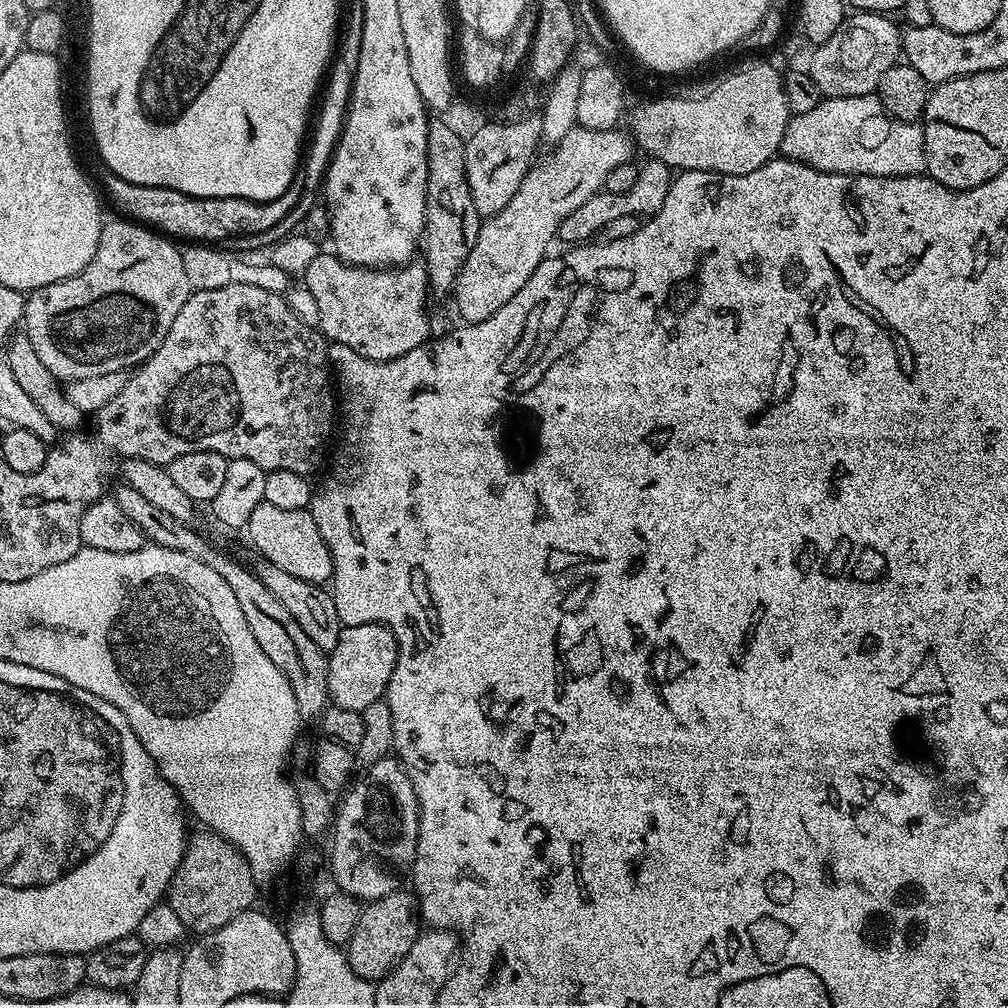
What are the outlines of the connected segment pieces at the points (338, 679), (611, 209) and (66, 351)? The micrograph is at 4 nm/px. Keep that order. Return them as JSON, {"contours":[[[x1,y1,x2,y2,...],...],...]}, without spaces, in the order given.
{"contours":[[[384,624,344,626,338,634,338,646,334,646,327,657,329,701,346,710,363,713,370,702,387,693,390,674,394,674,398,658,398,646,394,634]],[[651,158,645,159,638,174,638,182,626,190,626,194,614,194,613,192,599,191,596,195,591,196,578,210,566,214,558,233,559,239,565,240,565,245,579,246,585,242,591,241,593,237,600,233,602,226,606,222,611,222,614,218,623,215,639,215,641,218,655,216,656,211,666,202,666,196,670,194,670,186,674,179,673,169,669,168,661,160]],[[131,218,119,219,112,220,109,224,107,221,101,227,98,246,94,250,94,258,90,258,88,265,78,274,74,274,65,280,54,282,50,286,35,288,32,292,27,293,24,301,23,331,28,333,30,342,34,346,34,354,38,354,38,358,42,360,42,366,46,366,46,370,50,370,50,374,54,374,57,381,71,382,78,378,98,378,111,372,132,370,143,364,144,359,150,354,154,354,154,350,158,350,158,346,164,343,170,326,174,326,174,318,178,318,178,310,182,310,182,306,186,306,189,296,194,291,189,279,186,278,182,251,179,247,175,248,172,245,175,243,167,235,161,234,159,231,153,230,151,227,145,226]]]}

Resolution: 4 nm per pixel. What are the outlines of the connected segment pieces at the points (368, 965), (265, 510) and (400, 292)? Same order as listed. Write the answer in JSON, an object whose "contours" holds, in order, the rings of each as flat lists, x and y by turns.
{"contours":[[[397,890,382,898,363,905,358,926,354,926,354,934,346,945,350,970,358,974,358,978,379,982,406,958,412,943,416,941,422,924,418,919,418,901,411,891]],[[259,504,254,514,250,514,246,535,249,542,260,551,259,555,278,566,278,570,286,570,286,574,294,574,294,578,302,578,317,586,327,585,331,581,330,550,318,530,318,522,314,522,308,508,281,510,279,506]],[[321,251,302,273,303,287,308,288,318,304,318,328,331,343,350,346,354,354,371,360,393,360,410,354,429,339,428,333,428,271,423,263,409,262,394,268,359,268,348,264,331,251]]]}

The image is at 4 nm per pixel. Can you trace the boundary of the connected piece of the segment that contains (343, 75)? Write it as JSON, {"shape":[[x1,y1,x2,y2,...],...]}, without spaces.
{"shape":[[352,2,352,5,347,5,346,15,342,20,342,39,338,44,338,55,335,57,334,63,330,68,330,76,332,72,332,81,328,84,328,93,324,96,324,105,320,108,320,121,316,124,316,137,312,140,312,149,307,149,306,163,302,168,302,175,304,177,304,193,298,198,295,208,291,208,286,214,286,218,280,219,278,222,274,222,274,226,270,226,270,230,262,230,262,234,254,234,250,237,250,244,253,244,256,248,264,248,264,250,270,250,280,240,285,240,287,236,293,235,297,231,296,228,299,224,303,225,308,219,308,212,311,208,317,207,318,193,321,191,324,182,324,173,328,171,328,163,332,161,332,154,336,151,336,145,340,139,340,134,344,126,344,117,348,111,348,101,352,95,352,78,356,75,356,63,358,62,358,52,362,46,362,22,364,21,364,15,362,14,362,6,359,2]]}

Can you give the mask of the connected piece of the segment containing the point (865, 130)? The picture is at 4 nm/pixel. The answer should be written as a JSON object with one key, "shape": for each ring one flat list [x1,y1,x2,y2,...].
{"shape":[[879,95,833,96,821,99,814,110,801,116,793,115,786,126,780,152,789,160,801,160,823,172,851,176,918,176,926,169,924,129,919,123,893,120,880,105]]}

